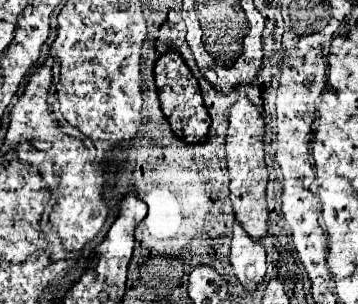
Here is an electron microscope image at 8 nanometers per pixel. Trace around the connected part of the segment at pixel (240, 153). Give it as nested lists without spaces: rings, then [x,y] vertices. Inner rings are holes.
[[[242,96],[236,100],[228,114],[228,134],[226,134],[226,160],[230,172],[230,200],[236,218],[248,234],[260,238],[268,232],[268,208],[266,208],[266,182],[268,170],[264,162],[264,118],[250,98]]]

